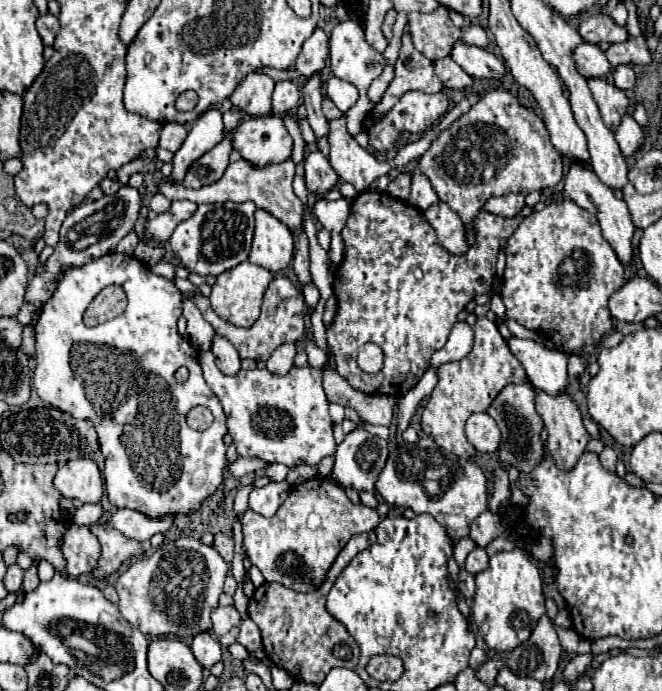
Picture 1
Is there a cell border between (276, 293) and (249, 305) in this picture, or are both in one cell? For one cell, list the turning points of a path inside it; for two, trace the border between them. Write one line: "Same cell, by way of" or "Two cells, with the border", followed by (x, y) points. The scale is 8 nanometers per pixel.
Two cells, with the border (227, 322), (230, 322), (230, 325), (237, 328), (252, 328), (260, 318), (265, 292), (271, 280), (275, 277)

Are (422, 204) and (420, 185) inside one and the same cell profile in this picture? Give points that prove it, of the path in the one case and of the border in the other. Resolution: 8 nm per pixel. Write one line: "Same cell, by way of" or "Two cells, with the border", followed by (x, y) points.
Same cell, by way of (426, 199)

